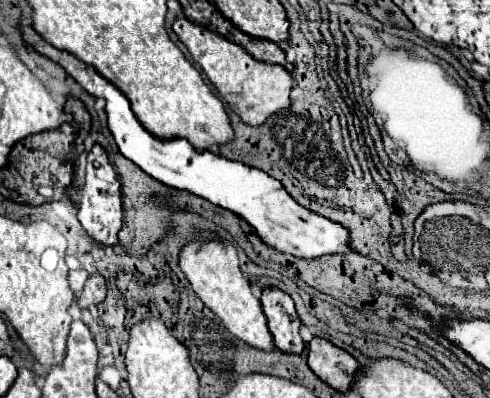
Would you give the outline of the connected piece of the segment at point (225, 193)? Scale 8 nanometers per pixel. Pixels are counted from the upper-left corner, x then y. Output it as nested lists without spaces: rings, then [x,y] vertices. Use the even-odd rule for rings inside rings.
[[[21,23],[19,31],[21,31],[23,41],[27,45],[31,45],[37,53],[45,55],[53,63],[61,65],[67,71],[67,75],[71,75],[89,95],[103,97],[107,101],[107,105],[105,105],[107,127],[119,147],[121,155],[127,157],[129,161],[133,161],[137,167],[141,167],[147,175],[151,175],[159,183],[163,183],[171,189],[179,189],[179,191],[187,191],[191,195],[203,197],[209,203],[219,205],[219,207],[239,215],[257,231],[257,235],[267,245],[271,245],[279,253],[289,253],[289,255],[305,257],[305,259],[317,259],[321,255],[337,253],[337,247],[347,247],[347,233],[349,231],[343,225],[339,225],[339,223],[335,225],[333,221],[329,221],[317,213],[311,213],[309,209],[303,209],[297,201],[291,201],[291,195],[285,193],[283,185],[277,179],[269,177],[267,173],[263,173],[255,167],[247,167],[237,161],[229,161],[229,159],[219,157],[211,151],[199,153],[185,139],[161,141],[161,139],[153,137],[137,121],[135,113],[131,111],[129,99],[115,85],[111,85],[105,77],[101,77],[93,67],[79,61],[71,53],[59,51],[53,45],[49,45],[47,41],[43,41],[43,37],[37,35],[31,25]]]

